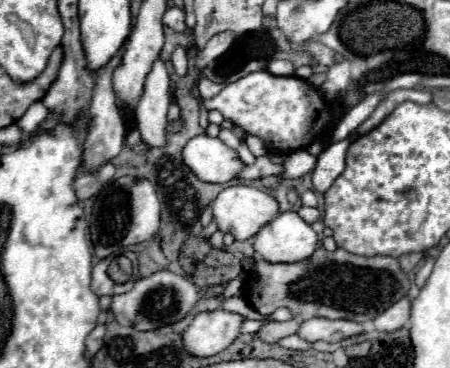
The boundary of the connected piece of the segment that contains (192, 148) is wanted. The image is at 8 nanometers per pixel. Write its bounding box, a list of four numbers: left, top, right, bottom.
[182,134,244,182]

